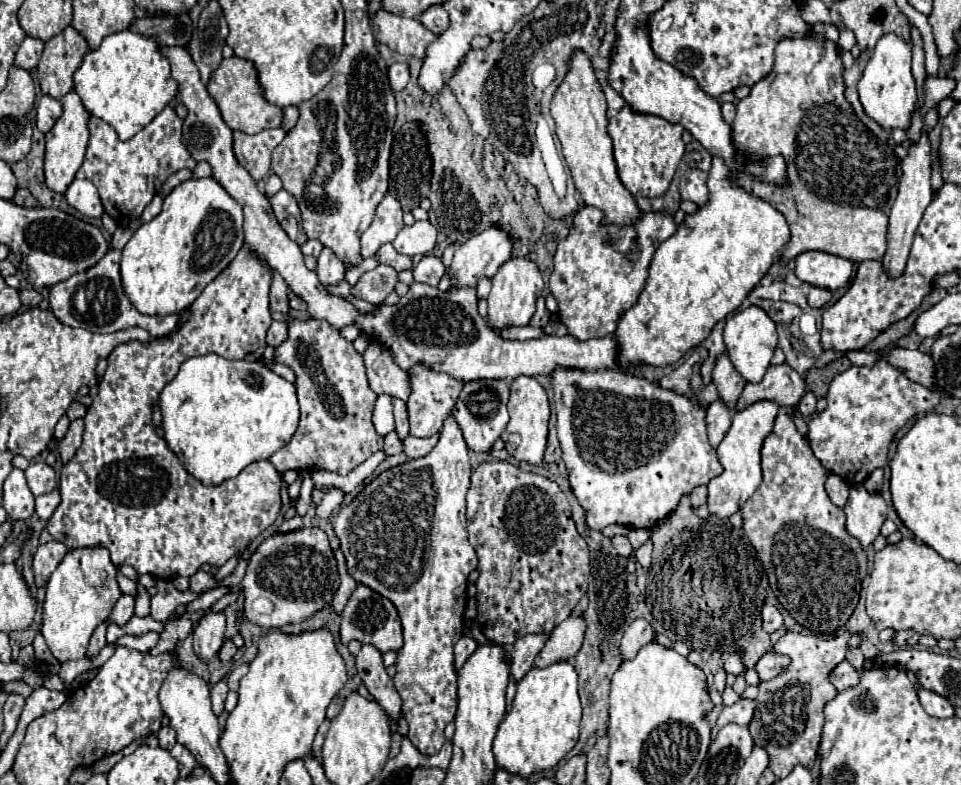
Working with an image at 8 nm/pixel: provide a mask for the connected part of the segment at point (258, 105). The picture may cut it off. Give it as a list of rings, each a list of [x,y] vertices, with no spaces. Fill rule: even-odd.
[[[238,56],[222,60],[222,64],[218,66],[218,70],[212,74],[208,82],[208,92],[216,100],[224,122],[232,130],[240,130],[244,134],[258,134],[266,128],[278,128],[282,124],[284,108],[274,106],[264,98],[264,90],[258,82],[256,66],[250,60],[244,60]]]

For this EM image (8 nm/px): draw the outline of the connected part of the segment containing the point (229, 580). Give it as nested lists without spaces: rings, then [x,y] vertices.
[[[246,548],[242,552],[242,554],[240,556],[240,558],[242,560],[239,561],[234,572],[232,574],[230,574],[230,576],[227,576],[226,578],[224,578],[220,582],[220,586],[235,586],[235,587],[240,586],[240,583],[242,582],[242,580],[245,576],[250,557],[251,557],[251,553]]]

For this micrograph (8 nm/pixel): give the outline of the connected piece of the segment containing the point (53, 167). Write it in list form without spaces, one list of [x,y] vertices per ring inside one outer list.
[[[76,90],[68,92],[60,102],[64,112],[54,124],[54,128],[46,134],[46,160],[44,160],[46,184],[54,192],[64,192],[84,162],[84,154],[88,146],[88,118],[90,118],[90,112],[82,106],[82,100],[78,98]]]

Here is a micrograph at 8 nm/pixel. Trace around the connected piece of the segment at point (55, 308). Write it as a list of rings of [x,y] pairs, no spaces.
[[[108,250],[106,256],[94,264],[90,270],[82,274],[74,274],[64,282],[58,282],[56,286],[50,288],[50,310],[52,314],[66,326],[70,328],[86,328],[96,334],[110,334],[118,330],[126,330],[132,326],[140,326],[148,330],[154,338],[168,336],[172,330],[178,326],[178,314],[170,316],[146,316],[140,314],[130,300],[126,298],[126,292],[122,288],[120,280],[120,252],[118,250]]]

